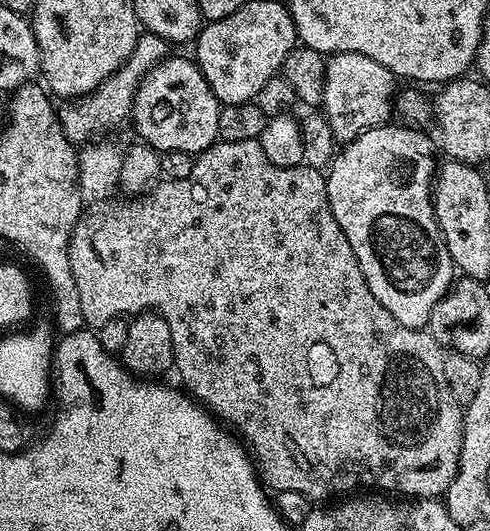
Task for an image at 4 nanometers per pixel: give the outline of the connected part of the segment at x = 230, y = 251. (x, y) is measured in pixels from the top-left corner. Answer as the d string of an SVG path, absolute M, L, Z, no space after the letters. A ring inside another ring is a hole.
M218 140L218 141L216 141L216 142L215 142L215 144L213 144L213 145L210 145L210 146L209 146L209 147L208 147L208 149L206 149L206 151L204 151L204 153L201 153L201 154L198 154L198 156L196 156L196 157L195 157L195 162L194 162L194 163L193 163L193 171L189 171L189 175L185 175L185 179L177 179L177 180L176 180L176 181L168 181L168 180L166 180L166 179L163 179L163 180L160 180L160 181L159 181L159 182L158 182L158 184L156 184L156 185L155 185L155 186L154 186L154 188L152 188L152 189L151 189L151 190L150 190L150 191L147 191L147 192L145 192L145 193L143 193L143 194L142 194L142 196L140 196L140 197L139 197L139 198L138 198L138 199L125 199L125 200L129 200L129 201L115 201L115 202L113 202L113 203L112 203L112 205L109 205L109 204L110 204L110 203L99 203L99 204L96 204L96 205L95 205L95 206L94 206L94 207L91 207L91 208L88 208L88 209L87 209L87 210L86 210L86 212L84 212L84 213L83 213L83 214L82 214L82 216L80 216L80 218L79 218L79 222L77 222L77 224L75 224L75 229L74 229L74 231L73 231L73 232L72 232L72 233L71 233L71 242L70 242L70 243L69 243L69 247L68 247L68 248L67 248L67 250L68 250L68 251L69 251L69 267L70 267L70 268L71 268L71 270L72 270L72 271L73 271L73 279L74 279L74 280L75 280L75 282L76 282L76 283L77 283L77 299L81 299L81 315L82 315L82 316L83 316L83 324L84 324L84 326L87 326L87 327L98 327L98 326L101 326L101 325L104 325L104 324L105 324L105 323L109 323L109 319L113 319L113 318L114 318L114 317L122 317L122 316L124 316L124 315L134 315L134 314L136 314L136 313L142 313L142 312L144 312L144 311L154 311L154 312L156 312L156 313L158 313L158 314L159 314L159 316L160 316L160 317L163 317L163 318L164 318L164 319L165 319L165 323L169 323L169 335L173 335L173 355L174 355L174 356L175 356L175 364L174 364L174 366L173 366L173 369L174 369L174 372L176 372L176 371L177 371L177 372L179 372L179 373L180 373L180 375L181 375L181 376L183 376L183 381L184 381L184 383L183 383L183 382L182 382L182 384L183 384L183 385L184 385L184 386L185 386L185 389L186 389L186 392L187 392L187 393L188 393L188 394L190 394L190 396L192 396L192 397L194 397L194 398L195 398L195 400L196 400L196 401L198 401L198 402L199 402L199 404L200 404L200 405L202 405L202 406L204 406L204 407L205 407L205 408L206 408L206 410L207 410L207 412L208 412L208 413L210 413L210 414L212 414L212 415L214 415L214 416L215 416L215 417L216 417L216 418L218 418L218 420L219 420L219 421L220 421L220 422L223 422L223 423L226 423L226 424L227 424L227 425L228 425L228 426L230 426L230 428L231 428L231 429L232 429L232 430L234 430L234 432L235 432L235 433L236 433L236 434L237 434L237 436L238 436L238 438L239 438L239 440L240 440L240 441L242 441L242 442L243 442L243 444L244 444L244 446L246 446L246 448L247 448L247 449L248 449L248 450L249 450L249 452L250 452L250 454L251 454L251 460L252 460L252 461L254 461L254 462L255 462L255 464L256 464L256 466L257 466L257 472L258 472L258 475L259 475L259 480L260 480L260 481L262 481L262 482L263 482L263 484L264 484L264 486L266 486L266 488L267 488L267 489L268 489L268 490L271 490L271 491L274 491L274 492L275 492L275 493L280 493L280 492L281 492L281 491L301 491L301 495L305 495L305 496L306 496L306 497L309 497L309 498L311 498L311 500L312 500L312 502L315 502L315 503L323 503L323 502L326 502L326 501L323 501L323 500L325 500L325 499L326 499L326 497L335 497L335 496L336 496L336 497L335 497L335 498L338 498L338 497L339 497L339 496L340 496L340 495L347 495L347 494L350 494L350 493L351 493L351 492L352 492L352 491L355 491L355 490L351 490L351 491L350 491L350 489L355 489L355 488L357 488L357 487L358 487L358 485L364 485L364 487L365 487L365 488L367 488L367 489L364 489L364 490L367 490L367 491L382 491L382 492L383 492L383 493L384 493L384 494L387 494L387 495L402 495L402 496L403 496L403 497L404 497L404 498L407 498L407 499L439 499L439 498L442 498L442 497L443 497L443 496L444 496L444 494L446 494L446 492L447 492L447 489L448 489L448 488L449 488L449 487L450 487L450 486L451 486L451 484L452 484L452 483L453 483L453 479L454 479L454 478L455 478L455 476L456 476L456 475L457 475L457 471L458 471L458 470L459 470L459 456L460 456L460 455L461 455L461 443L462 443L462 442L463 442L463 414L464 414L464 410L463 410L463 409L462 409L462 408L461 408L461 406L460 406L460 404L459 404L459 401L458 401L458 400L457 400L457 399L453 399L453 391L449 391L449 383L445 383L445 367L444 367L444 366L443 366L443 358L444 358L444 356L445 356L445 353L444 353L444 350L442 350L442 351L441 351L441 350L439 350L439 345L438 345L438 343L437 343L437 342L435 342L435 341L434 341L434 339L433 339L433 338L431 338L431 337L430 337L430 335L429 335L429 334L427 334L427 331L424 331L424 330L423 330L423 329L406 329L406 328L405 328L405 327L404 327L404 326L403 326L403 325L402 325L402 324L401 324L401 323L397 323L397 319L393 319L393 315L389 315L389 311L385 311L385 307L381 307L381 303L377 303L377 299L376 299L376 298L375 298L375 296L374 296L374 295L373 295L373 291L369 291L369 283L365 283L365 275L364 275L364 274L363 274L363 272L362 272L362 271L361 271L361 267L360 267L360 266L359 266L359 264L358 264L358 263L357 263L357 255L353 255L353 247L349 247L349 243L348 243L348 242L347 242L347 240L346 240L346 239L345 239L345 235L344 235L344 234L343 234L343 233L342 233L342 232L341 232L341 230L339 230L339 224L338 224L338 223L337 223L337 219L336 219L336 218L335 218L335 216L334 216L334 215L333 215L333 211L332 211L332 210L331 210L331 208L330 208L330 207L329 207L329 195L328 195L328 194L327 194L327 178L326 178L326 176L324 176L324 174L323 174L323 173L322 173L322 172L320 172L320 173L318 173L318 171L317 171L317 170L315 170L315 169L310 169L310 167L309 167L309 166L308 166L308 165L309 165L309 164L307 164L307 163L302 163L302 164L300 164L300 165L297 165L297 166L289 166L289 167L279 167L279 166L273 166L273 165L271 165L271 163L270 163L270 161L269 161L269 158L268 158L268 156L266 156L266 155L265 155L265 153L264 153L264 151L262 151L262 147L261 147L261 146L260 146L260 145L259 145L259 142L258 142L258 141L242 141L242 142L241 142L241 143L229 143L229 142L228 142L228 141L220 141L220 140Z

